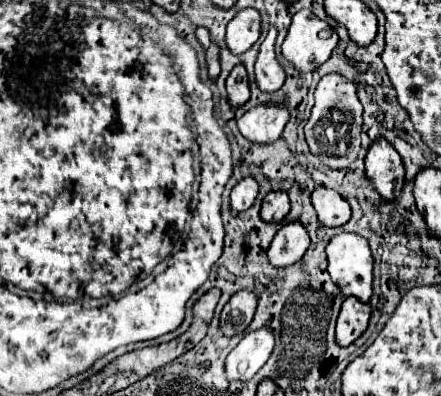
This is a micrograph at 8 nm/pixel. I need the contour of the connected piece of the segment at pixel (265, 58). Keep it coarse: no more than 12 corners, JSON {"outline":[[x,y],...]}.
{"outline":[[271,26],[255,62],[257,84],[267,94],[285,82],[275,58],[277,28]]}

